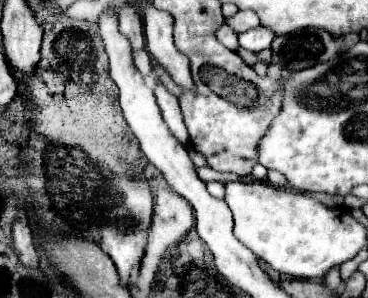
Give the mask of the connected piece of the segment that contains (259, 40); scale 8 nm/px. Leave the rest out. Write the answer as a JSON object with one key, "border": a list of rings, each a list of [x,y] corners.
{"border":[[[256,26],[256,28],[252,28],[252,30],[238,36],[240,46],[250,50],[250,52],[260,52],[264,48],[270,48],[274,38],[276,38],[276,34],[272,34],[266,26]]]}

